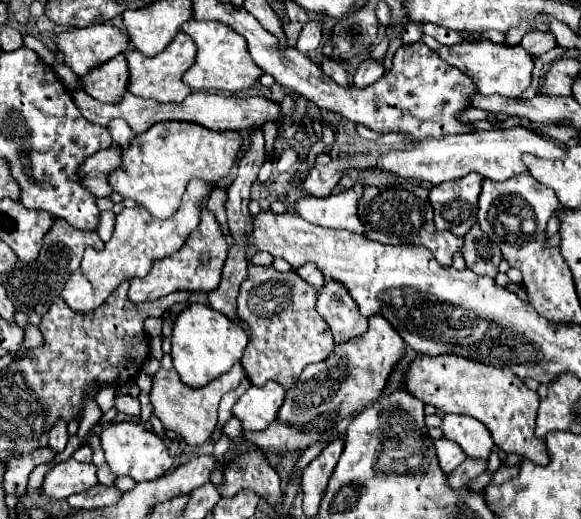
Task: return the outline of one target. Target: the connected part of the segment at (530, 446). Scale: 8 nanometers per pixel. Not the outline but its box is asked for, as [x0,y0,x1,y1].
[402,354,548,466]

